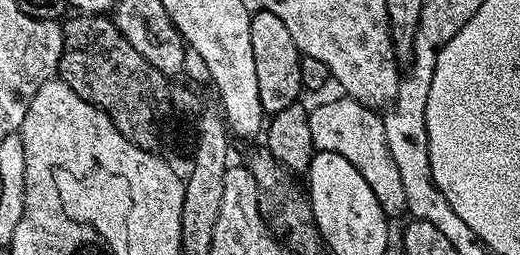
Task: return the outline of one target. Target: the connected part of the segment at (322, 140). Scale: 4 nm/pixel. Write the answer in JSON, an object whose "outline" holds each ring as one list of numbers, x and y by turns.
{"outline":[[341,98,309,110,308,127,315,150,340,154,357,167,358,173,370,183,385,217,395,219,405,216,407,197,400,171,389,151,383,118,379,114,376,115,377,112,371,106,362,104,356,98]]}

